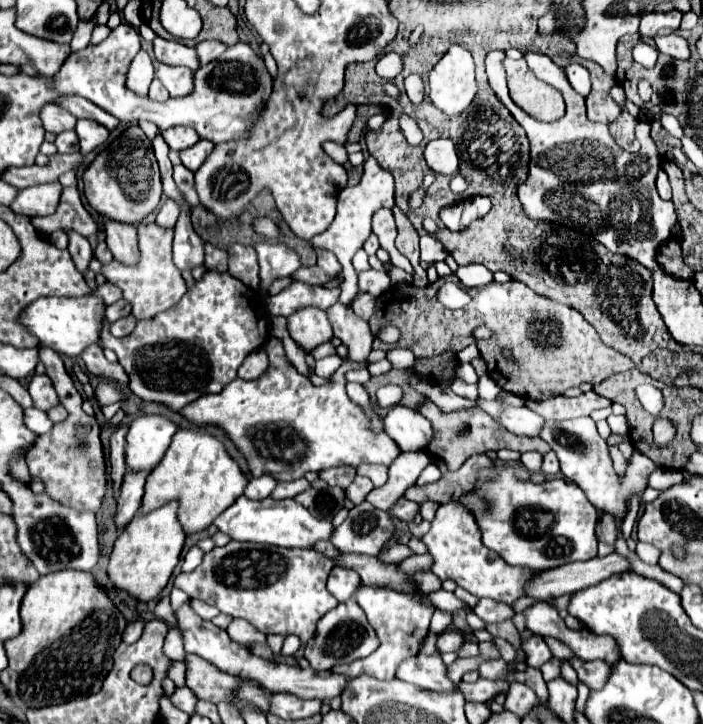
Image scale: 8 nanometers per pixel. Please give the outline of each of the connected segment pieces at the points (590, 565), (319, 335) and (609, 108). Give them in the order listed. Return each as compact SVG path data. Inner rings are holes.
M611 553L607 557L593 557L591 561L575 561L565 563L557 569L549 569L539 573L533 581L527 585L527 595L545 599L549 595L565 595L565 593L577 593L585 587L597 585L599 581L611 577L613 573L621 573L629 569L629 561L617 553Z
M317 307L299 309L291 317L287 317L287 321L289 321L289 333L293 341L307 353L311 353L321 343L327 343L333 339L327 313Z
M580 58L578 64L589 69L591 81L593 81L593 91L587 97L587 117L591 121L599 121L599 123L609 125L609 121L619 117L619 113L621 113L619 103L613 101L609 95L609 89L611 89L611 85L615 85L615 79L609 77L597 63L587 59L583 60L582 62L582 58Z

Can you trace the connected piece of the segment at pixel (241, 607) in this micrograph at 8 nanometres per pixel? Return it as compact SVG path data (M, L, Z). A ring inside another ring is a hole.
M231 541L223 547L215 547L203 559L203 563L191 571L175 577L175 587L183 589L189 599L201 599L221 613L229 613L231 617L239 617L255 625L263 633L279 633L279 635L297 635L305 645L317 629L317 621L337 607L337 599L325 589L325 581L331 573L331 559L315 549L283 549L275 545L259 545L259 543L241 543Z

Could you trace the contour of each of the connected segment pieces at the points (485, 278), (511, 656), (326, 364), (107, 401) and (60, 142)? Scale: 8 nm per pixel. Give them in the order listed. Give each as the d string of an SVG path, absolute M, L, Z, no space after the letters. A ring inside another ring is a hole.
M459 265L455 275L463 287L479 287L493 281L493 273L483 265L465 265L465 267Z
M496 637L493 639L493 642L499 649L501 658L503 658L507 663L512 662L516 658L516 651L508 641Z
M325 357L325 359L319 359L317 363L315 363L315 373L319 375L319 377L331 377L337 369L339 369L339 365L341 365L341 359L339 357Z
M103 381L97 389L95 389L95 395L97 395L97 401L99 405L111 405L111 403L117 403L123 399L123 393L121 389L111 383L111 381Z
M65 131L65 133L57 135L55 145L57 145L59 153L75 153L75 151L79 151L77 133L75 133L75 131Z

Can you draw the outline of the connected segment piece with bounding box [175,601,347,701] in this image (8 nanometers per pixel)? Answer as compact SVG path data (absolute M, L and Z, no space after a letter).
M189 601L175 611L175 619L177 619L175 627L183 635L185 653L195 653L195 655L207 659L209 663L217 665L221 671L231 673L235 677L255 679L263 687L271 689L273 693L293 693L301 699L319 699L319 701L323 701L323 699L339 697L343 693L345 685L347 685L347 677L337 675L333 671L315 673L311 667L309 669L299 669L299 667L291 667L291 665L279 665L279 663L271 663L271 661L265 661L265 659L259 659L259 657L251 655L243 645L231 641L227 631L221 631L211 621L203 621L199 615L195 615Z

